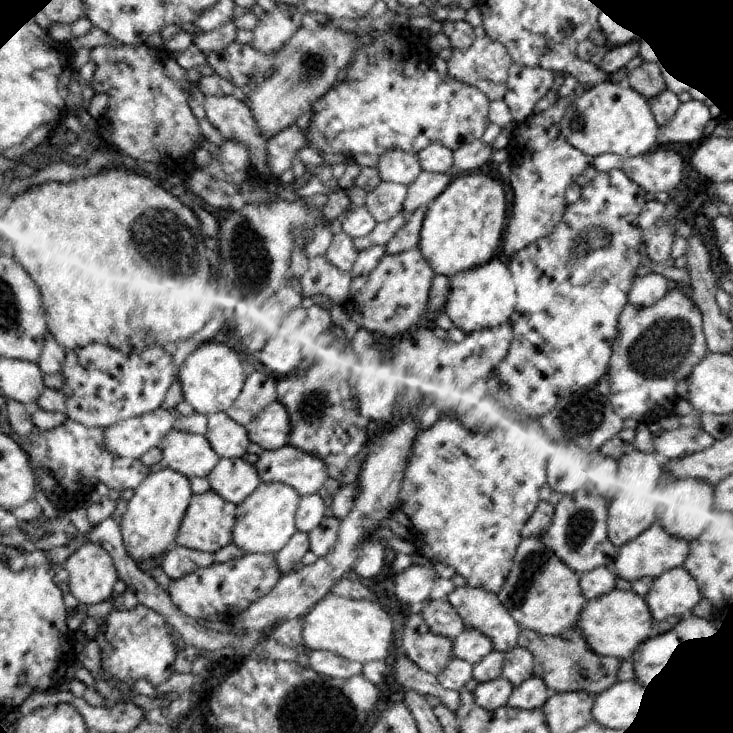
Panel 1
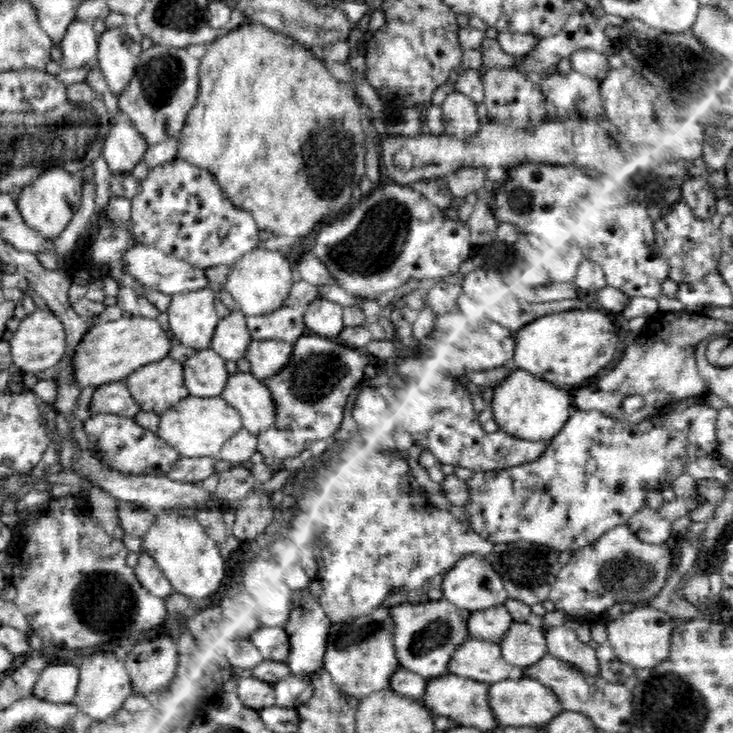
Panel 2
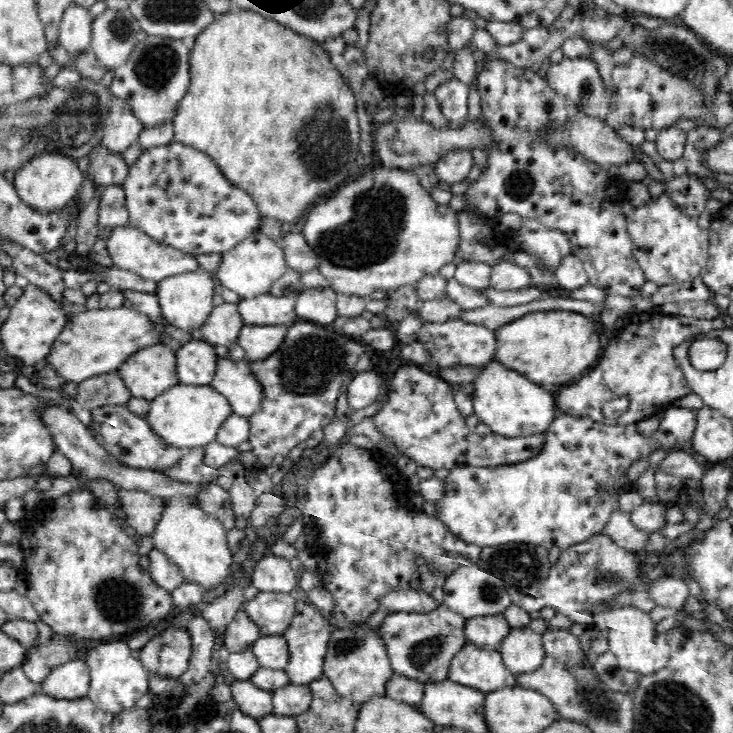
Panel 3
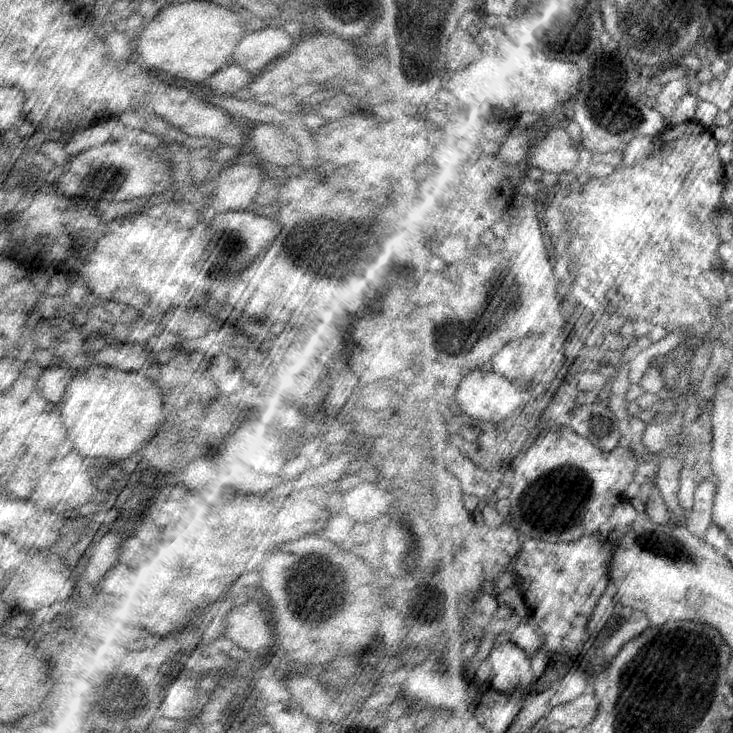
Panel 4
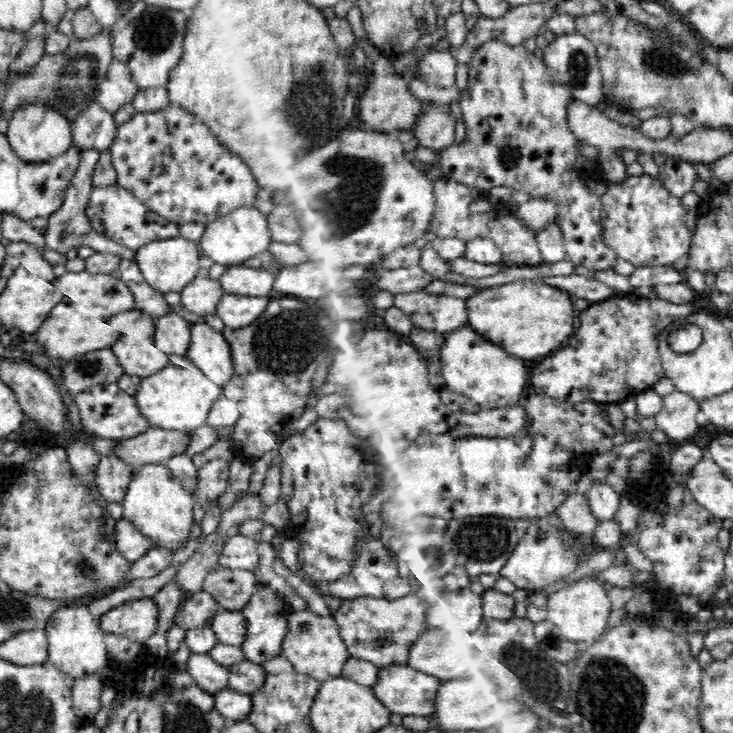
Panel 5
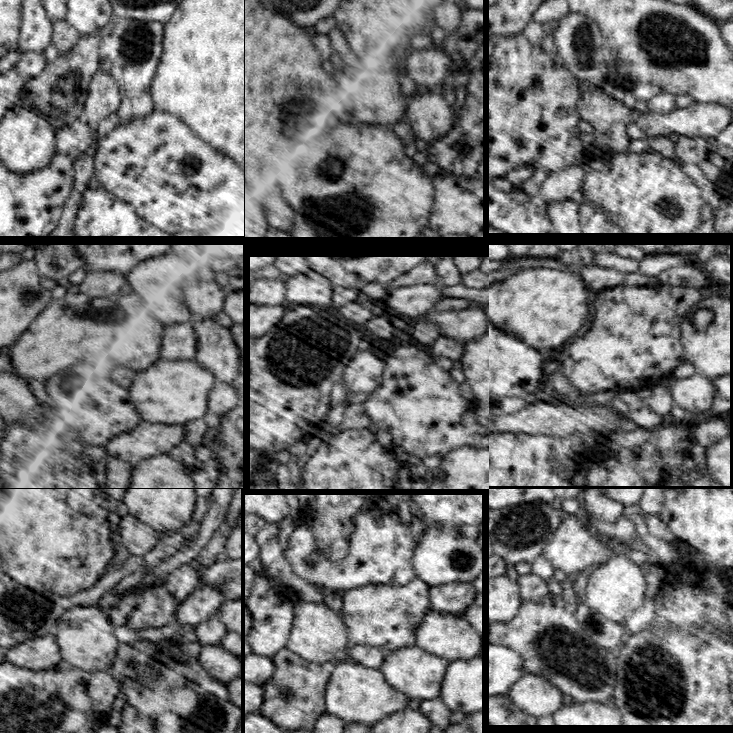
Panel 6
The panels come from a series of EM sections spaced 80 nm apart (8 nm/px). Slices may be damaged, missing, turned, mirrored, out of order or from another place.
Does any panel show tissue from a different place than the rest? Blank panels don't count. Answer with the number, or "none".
4

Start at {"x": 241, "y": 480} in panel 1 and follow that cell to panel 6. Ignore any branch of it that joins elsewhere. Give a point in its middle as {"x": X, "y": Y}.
{"x": 181, "y": 340}

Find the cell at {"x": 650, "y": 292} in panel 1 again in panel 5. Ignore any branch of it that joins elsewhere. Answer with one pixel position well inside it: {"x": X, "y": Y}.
{"x": 575, "y": 513}

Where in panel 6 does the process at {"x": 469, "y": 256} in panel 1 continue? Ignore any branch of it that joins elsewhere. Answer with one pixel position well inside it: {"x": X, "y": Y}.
{"x": 543, "y": 308}

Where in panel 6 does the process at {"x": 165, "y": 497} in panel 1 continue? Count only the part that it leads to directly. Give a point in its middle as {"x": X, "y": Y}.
{"x": 72, "y": 330}

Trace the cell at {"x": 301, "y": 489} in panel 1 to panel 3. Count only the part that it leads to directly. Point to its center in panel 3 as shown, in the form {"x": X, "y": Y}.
{"x": 234, "y": 379}

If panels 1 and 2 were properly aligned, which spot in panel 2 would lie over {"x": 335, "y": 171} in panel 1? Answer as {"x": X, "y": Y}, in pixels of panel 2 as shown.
{"x": 502, "y": 236}

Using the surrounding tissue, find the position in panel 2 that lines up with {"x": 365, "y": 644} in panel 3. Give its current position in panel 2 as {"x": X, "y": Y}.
{"x": 362, "y": 633}

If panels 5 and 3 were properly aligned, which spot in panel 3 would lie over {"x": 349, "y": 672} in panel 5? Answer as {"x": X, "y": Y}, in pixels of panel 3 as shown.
{"x": 387, "y": 687}

